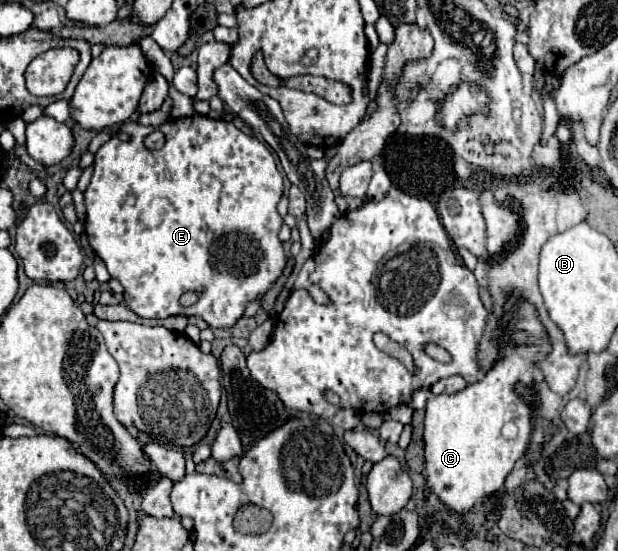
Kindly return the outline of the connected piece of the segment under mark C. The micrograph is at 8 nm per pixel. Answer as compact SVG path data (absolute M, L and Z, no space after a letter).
M514 297L506 303L506 315L502 319L502 327L510 329L512 333L504 339L504 357L496 361L492 371L486 373L486 377L478 383L466 385L458 393L440 393L428 399L426 405L426 419L424 419L424 477L426 485L442 499L444 505L458 513L468 513L476 505L484 505L496 491L504 487L506 477L510 475L514 463L524 455L528 441L530 441L530 431L532 431L532 405L526 403L516 391L514 385L518 381L532 385L532 369L538 359L542 359L550 351L548 337L544 333L544 327L534 311L534 307L520 299Z

